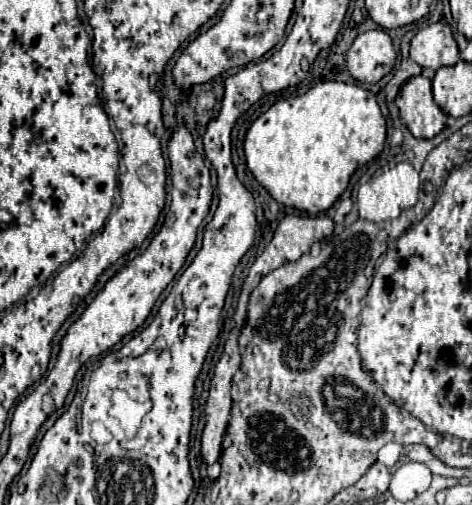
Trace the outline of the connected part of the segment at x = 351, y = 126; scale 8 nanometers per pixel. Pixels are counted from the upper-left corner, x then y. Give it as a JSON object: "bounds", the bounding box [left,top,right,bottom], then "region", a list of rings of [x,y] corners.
{"bounds":[243,81,385,215],"region":[[[323,81],[311,87],[305,95],[277,101],[269,111],[259,115],[247,129],[243,149],[253,177],[279,205],[315,215],[327,211],[341,197],[357,167],[381,153],[385,137],[385,117],[381,115],[377,99],[371,91],[341,81]]]}

